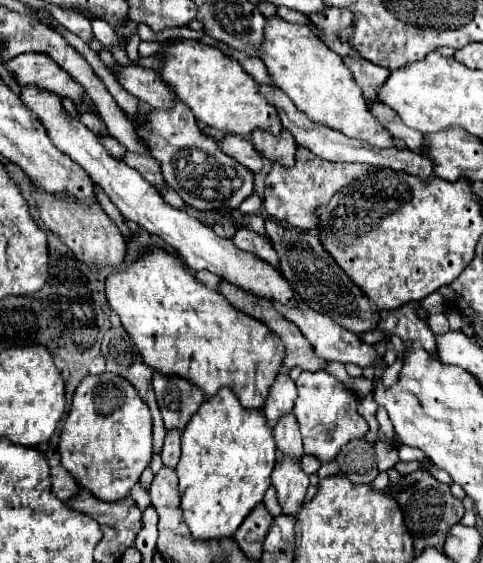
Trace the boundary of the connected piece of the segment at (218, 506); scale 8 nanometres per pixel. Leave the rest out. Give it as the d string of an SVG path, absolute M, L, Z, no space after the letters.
M226 387L220 389L214 399L206 399L198 413L190 419L190 425L182 431L182 455L176 467L180 479L180 511L190 527L194 539L210 541L232 537L236 529L242 525L246 515L264 499L266 489L270 487L270 473L276 465L276 449L272 429L266 425L262 411L250 411L240 405L234 393Z

